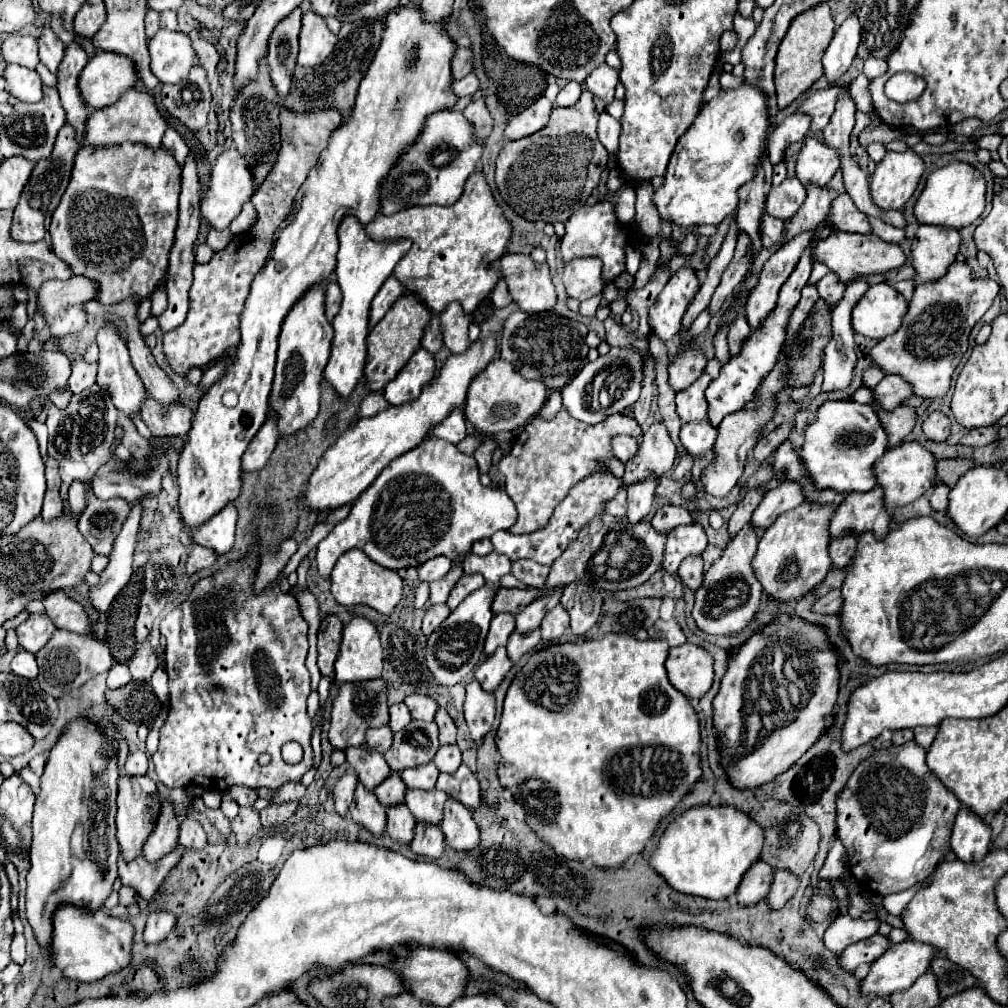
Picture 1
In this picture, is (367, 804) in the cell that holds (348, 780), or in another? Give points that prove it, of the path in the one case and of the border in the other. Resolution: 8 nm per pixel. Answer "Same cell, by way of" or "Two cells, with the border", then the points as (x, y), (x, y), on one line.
Two cells, with the border (349, 815), (348, 810), (351, 806), (352, 800), (354, 799), (356, 786), (359, 782)

